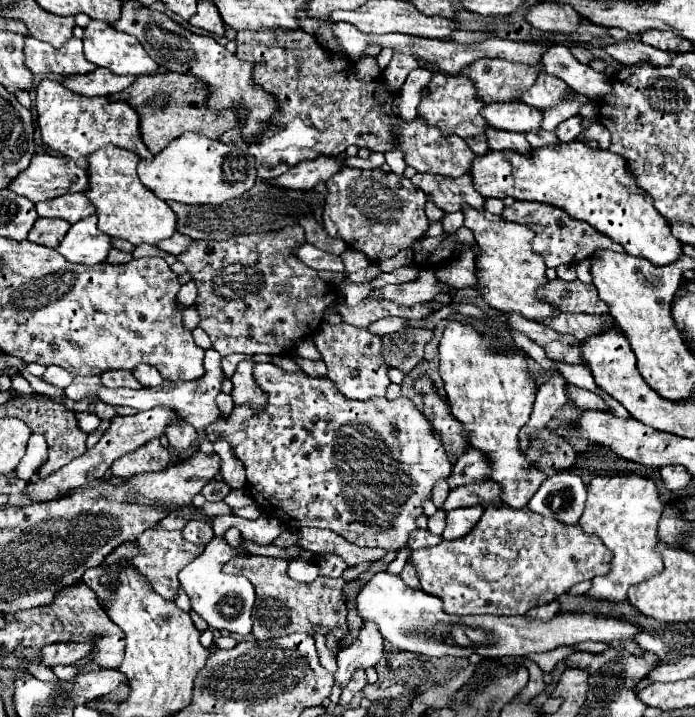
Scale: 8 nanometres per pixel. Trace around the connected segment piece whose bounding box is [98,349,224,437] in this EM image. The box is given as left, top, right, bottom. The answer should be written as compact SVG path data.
M208 349L205 351L204 366L206 373L196 379L196 381L164 381L160 387L152 387L152 389L100 389L98 391L98 399L108 403L108 405L128 405L134 407L138 411L146 411L158 405L176 409L178 413L184 413L184 417L188 417L188 423L196 427L196 431L200 433L200 437L206 435L206 427L210 423L216 421L216 417L220 417L220 411L216 407L216 397L222 391L222 381L224 381L224 373L222 373L222 357L216 349Z

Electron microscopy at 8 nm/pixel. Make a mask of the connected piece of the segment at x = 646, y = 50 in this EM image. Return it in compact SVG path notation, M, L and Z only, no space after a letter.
M626 39L618 41L610 47L606 47L606 53L614 57L622 65L640 65L640 63L652 63L652 65L672 65L672 61L678 57L674 51L662 51L650 45L644 45L642 41Z

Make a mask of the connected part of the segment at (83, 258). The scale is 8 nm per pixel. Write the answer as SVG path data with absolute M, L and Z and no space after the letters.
M94 215L74 223L56 247L56 251L68 263L102 263L110 249L110 237L102 233L96 223L98 219Z

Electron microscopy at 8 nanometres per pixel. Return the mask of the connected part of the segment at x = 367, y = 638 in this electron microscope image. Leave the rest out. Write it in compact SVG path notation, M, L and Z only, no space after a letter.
M362 625L360 635L356 643L352 643L348 649L338 651L338 671L334 673L334 685L340 687L340 691L350 683L354 671L368 669L376 665L382 657L382 637L376 625Z

